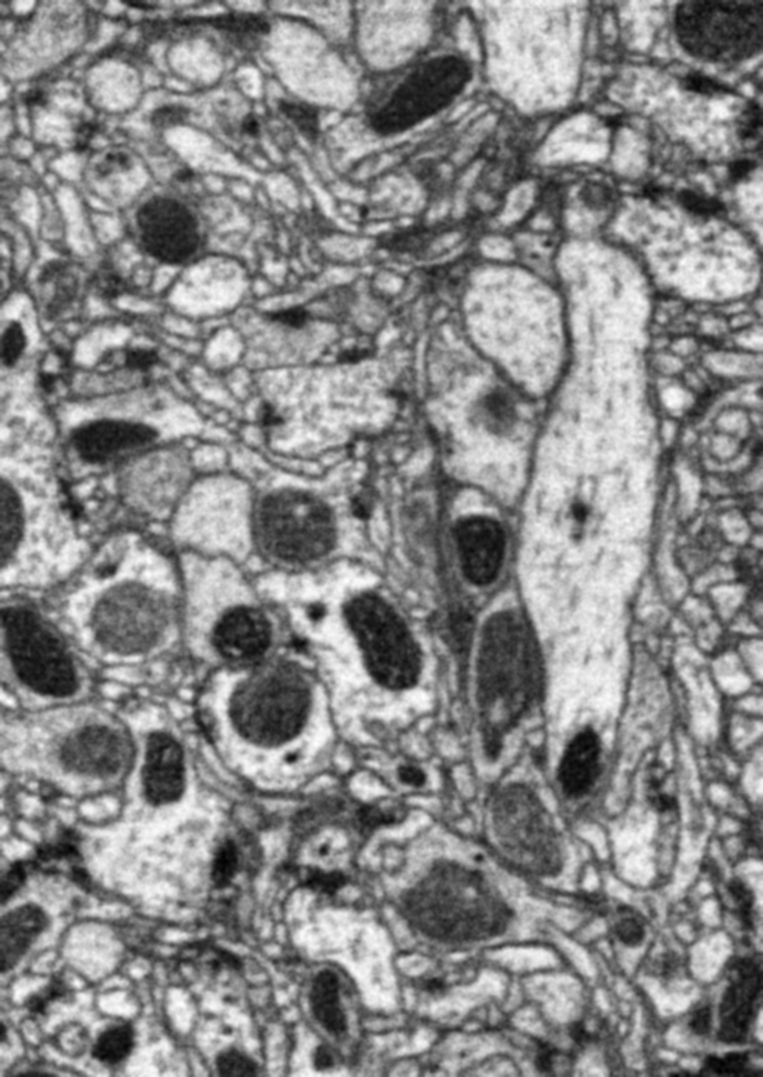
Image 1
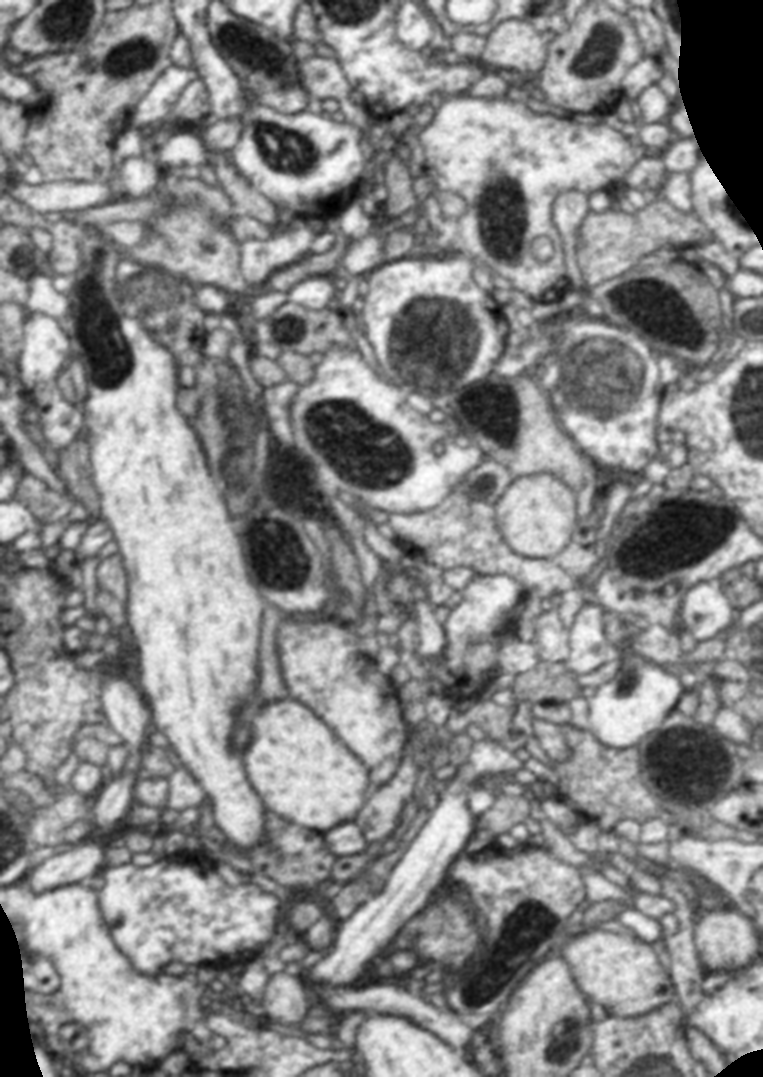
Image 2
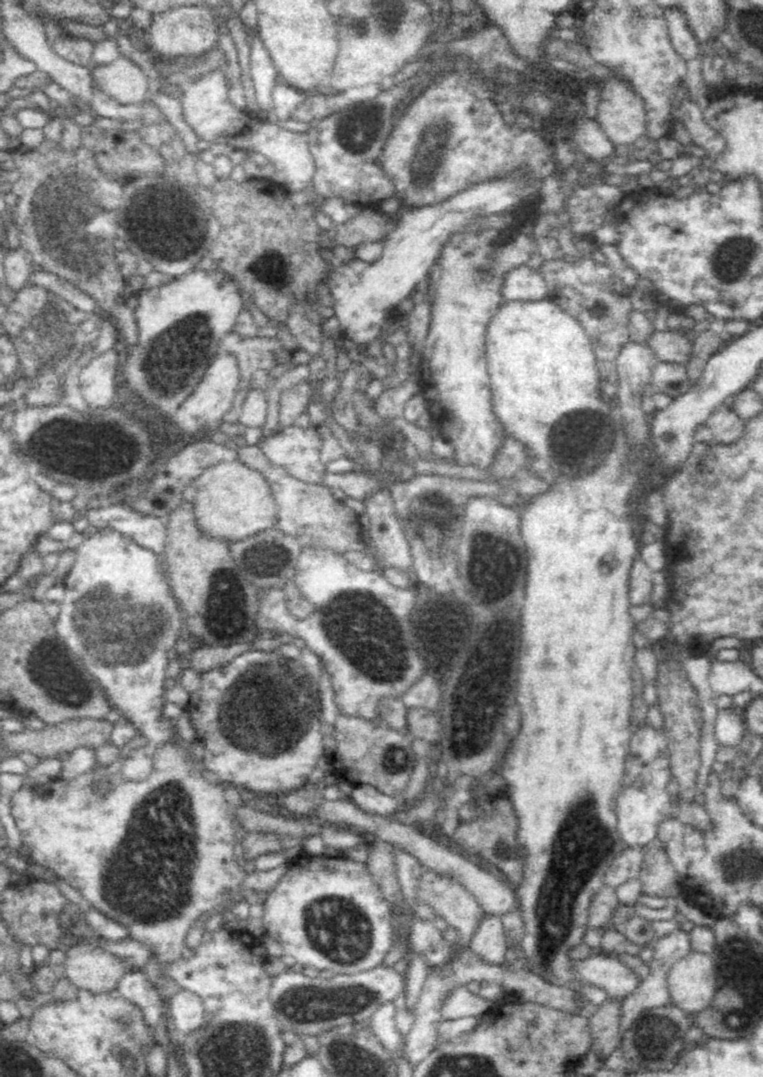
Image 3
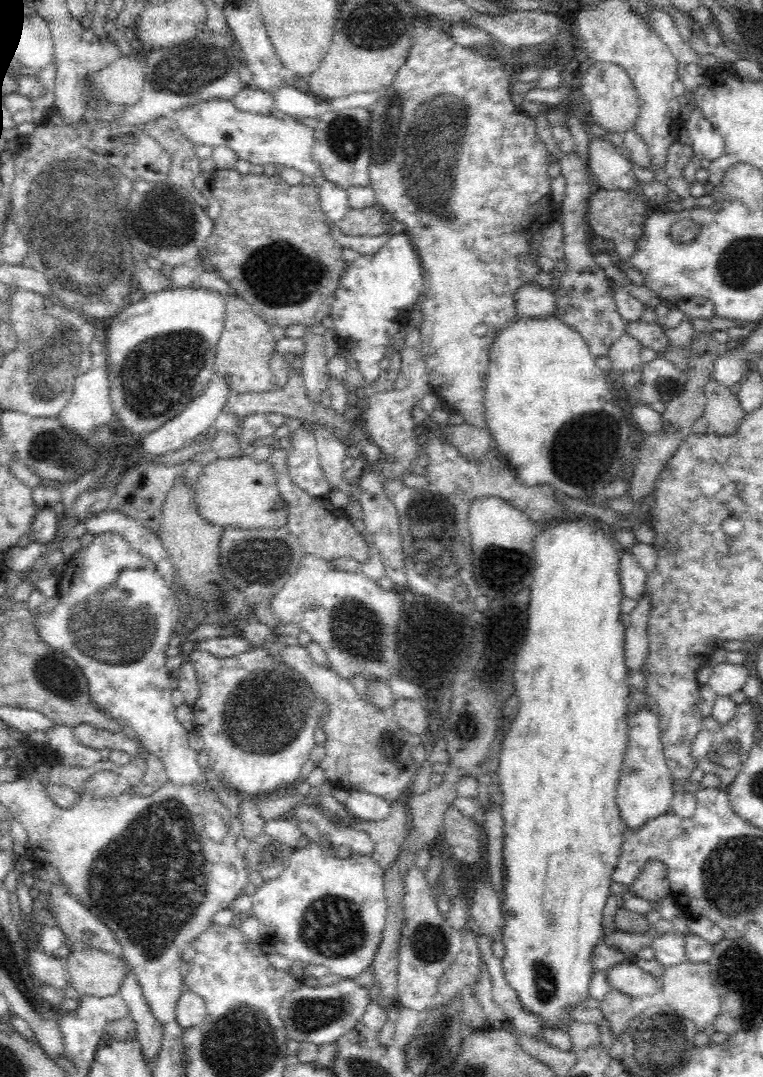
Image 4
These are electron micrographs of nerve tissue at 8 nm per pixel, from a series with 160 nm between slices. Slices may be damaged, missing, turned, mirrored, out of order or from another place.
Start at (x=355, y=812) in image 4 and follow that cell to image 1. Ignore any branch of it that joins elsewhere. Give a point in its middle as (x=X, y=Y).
(x=367, y=787)

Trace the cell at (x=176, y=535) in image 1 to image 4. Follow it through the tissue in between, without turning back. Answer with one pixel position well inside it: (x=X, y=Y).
(x=233, y=494)

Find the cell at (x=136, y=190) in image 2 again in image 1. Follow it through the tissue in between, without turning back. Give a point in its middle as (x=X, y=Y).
(x=443, y=1006)

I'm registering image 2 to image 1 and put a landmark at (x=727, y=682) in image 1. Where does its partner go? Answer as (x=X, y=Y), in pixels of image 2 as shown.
(x=8, y=516)

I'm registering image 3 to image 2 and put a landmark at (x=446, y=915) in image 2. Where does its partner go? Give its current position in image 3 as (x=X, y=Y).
(x=444, y=162)

